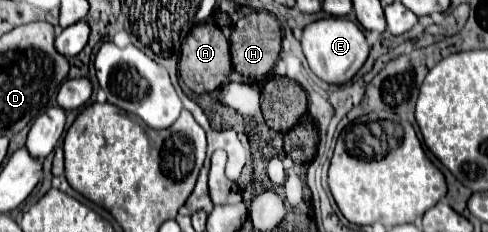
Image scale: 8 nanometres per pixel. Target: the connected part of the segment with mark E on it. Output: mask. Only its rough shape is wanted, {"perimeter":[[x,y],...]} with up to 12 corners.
{"perimeter":[[346,18],[308,24],[302,50],[328,84],[346,84],[370,46]]}

